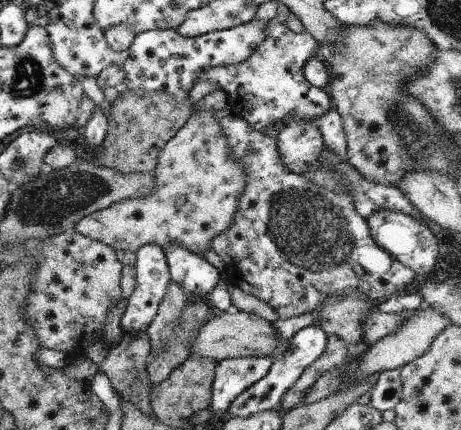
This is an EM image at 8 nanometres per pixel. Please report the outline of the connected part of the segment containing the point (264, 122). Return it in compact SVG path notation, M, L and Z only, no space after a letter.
M277 19L268 23L267 37L255 48L255 51L244 61L234 66L217 66L202 73L200 81L211 82L210 86L219 83L221 90L249 101L250 110L241 111L241 115L264 135L277 138L283 123L288 118L294 120L319 121L333 103L328 91L311 85L304 76L305 64L318 56L319 44L307 32L294 33Z

